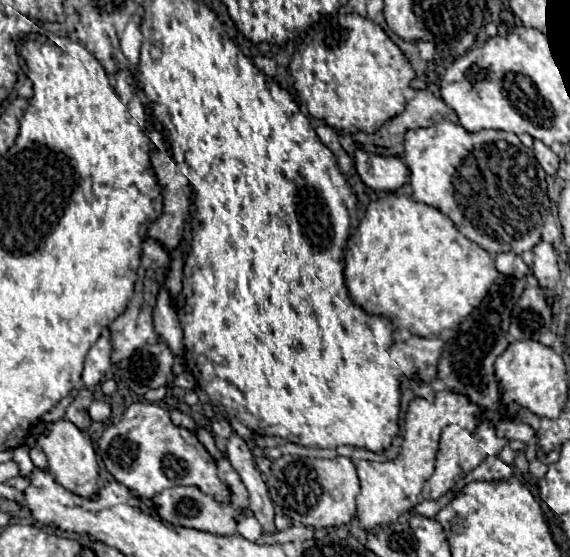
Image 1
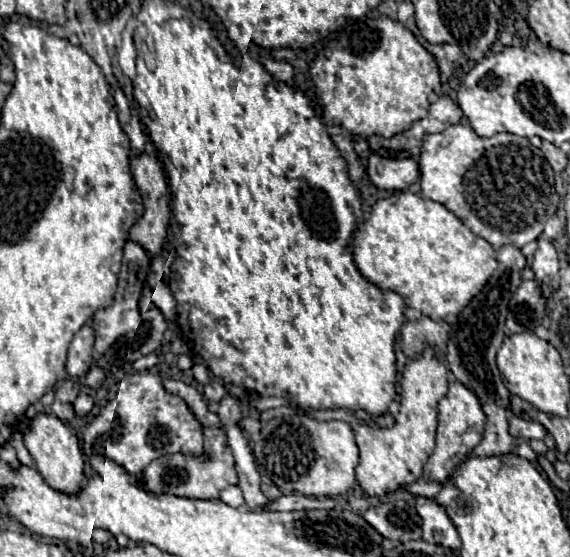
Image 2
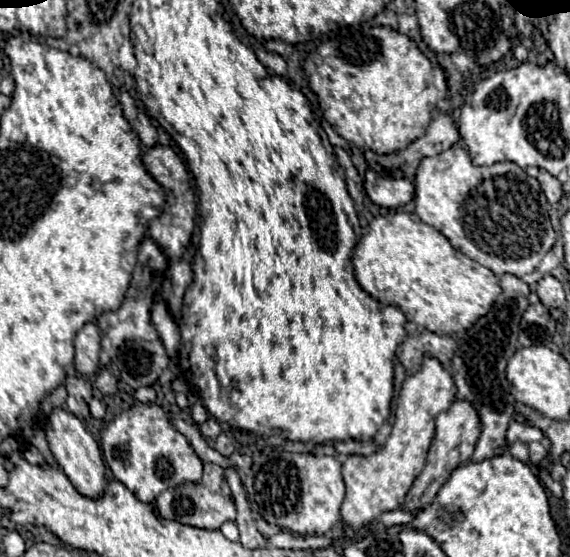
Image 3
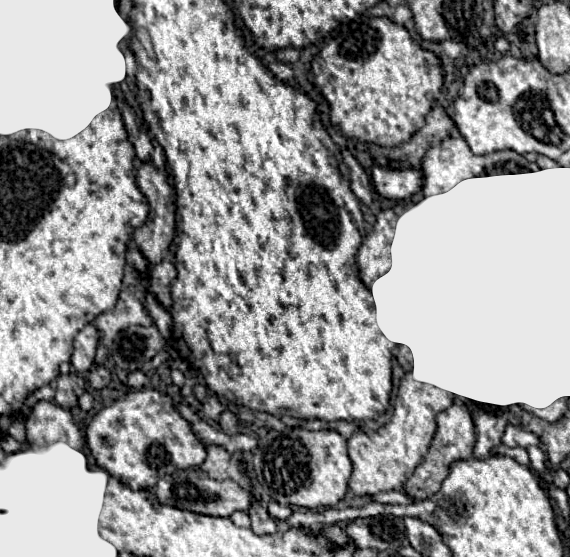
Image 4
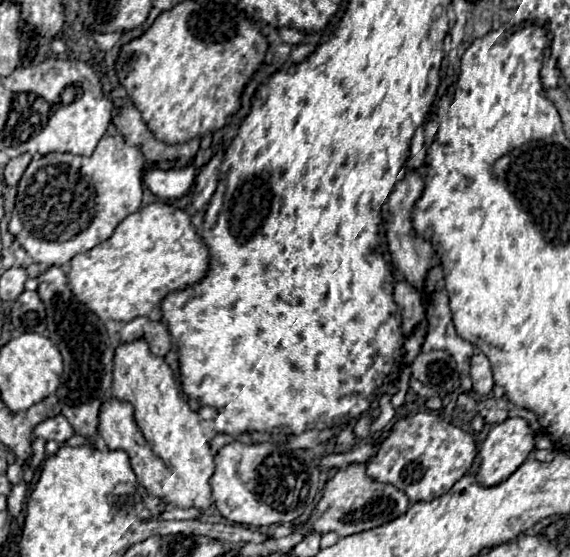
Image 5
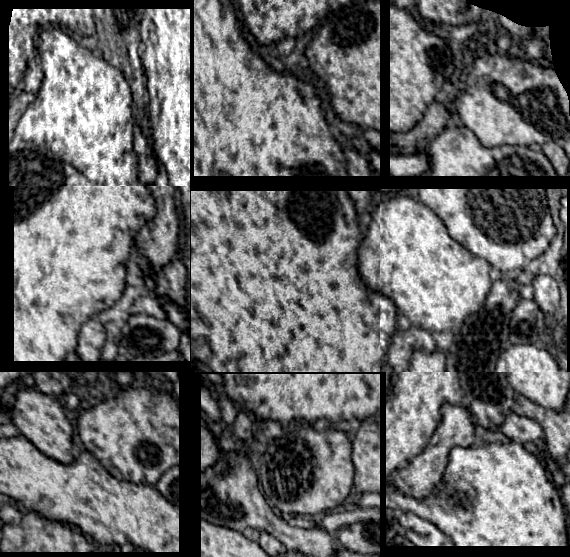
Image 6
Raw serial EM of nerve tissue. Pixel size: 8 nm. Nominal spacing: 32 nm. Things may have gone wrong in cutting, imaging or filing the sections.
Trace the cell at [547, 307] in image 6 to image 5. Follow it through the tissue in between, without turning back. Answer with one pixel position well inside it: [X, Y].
[12, 280]

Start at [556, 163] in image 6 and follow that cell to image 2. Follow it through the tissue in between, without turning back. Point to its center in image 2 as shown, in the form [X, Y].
[559, 161]

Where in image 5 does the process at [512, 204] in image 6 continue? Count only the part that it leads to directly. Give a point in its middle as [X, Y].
[66, 205]

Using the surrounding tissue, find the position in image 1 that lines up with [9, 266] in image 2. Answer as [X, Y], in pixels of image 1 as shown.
[26, 276]

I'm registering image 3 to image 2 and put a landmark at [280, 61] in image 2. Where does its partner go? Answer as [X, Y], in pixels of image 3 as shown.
[272, 54]

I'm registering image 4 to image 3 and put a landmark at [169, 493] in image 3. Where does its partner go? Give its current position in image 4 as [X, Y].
[166, 481]

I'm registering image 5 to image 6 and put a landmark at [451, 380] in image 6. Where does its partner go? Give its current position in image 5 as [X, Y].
[118, 380]

